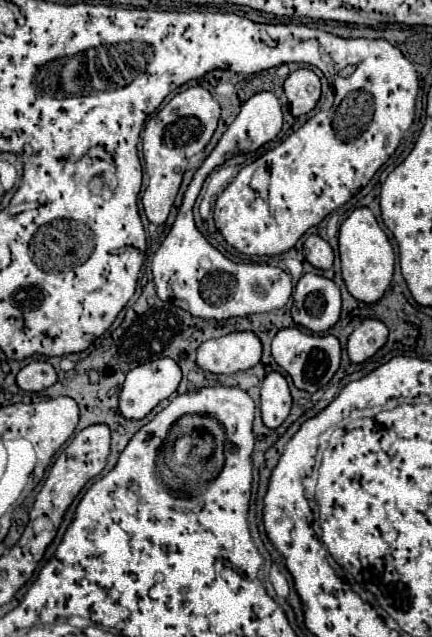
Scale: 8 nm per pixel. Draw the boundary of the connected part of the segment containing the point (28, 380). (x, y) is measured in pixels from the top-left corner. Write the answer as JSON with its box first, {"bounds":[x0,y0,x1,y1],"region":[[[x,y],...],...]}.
{"bounds":[17,361,57,393],"region":[[[31,361],[17,375],[17,385],[23,391],[35,391],[35,393],[55,385],[55,381],[57,381],[57,373],[47,361]]]}

